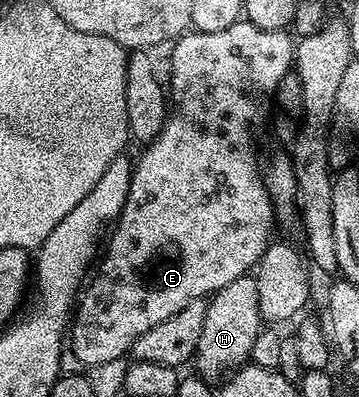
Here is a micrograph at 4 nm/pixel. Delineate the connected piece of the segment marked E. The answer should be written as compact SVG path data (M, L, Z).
M241 20L239 22L235 22L234 24L230 24L230 28L222 28L222 32L202 32L201 30L196 30L195 32L185 32L180 35L179 38L175 39L171 43L170 49L172 49L172 55L168 58L168 78L166 74L166 86L170 91L170 113L168 119L164 122L164 127L162 128L162 132L158 132L158 136L155 140L150 143L147 143L143 147L144 150L140 154L140 159L137 157L135 159L133 168L132 168L132 179L130 180L130 192L126 196L126 204L123 208L120 209L120 217L115 219L114 225L110 230L110 237L107 239L108 242L108 251L103 251L102 261L99 263L100 271L96 274L96 279L93 280L92 283L89 281L87 283L86 289L79 295L78 305L74 310L74 321L70 326L70 346L72 342L72 348L70 348L71 353L76 356L78 361L81 364L81 367L91 368L96 365L104 364L106 361L110 360L118 360L119 358L125 357L131 351L133 344L138 340L138 336L142 336L142 332L150 332L150 328L154 328L157 324L162 324L162 320L170 320L170 316L174 316L178 312L182 312L182 308L186 308L193 302L194 300L198 300L199 298L207 299L209 296L213 294L217 294L219 290L222 288L226 288L226 284L230 284L234 280L238 280L239 278L245 277L255 267L256 263L259 262L260 257L264 255L264 249L270 244L270 239L273 237L272 234L272 218L274 219L274 207L272 205L272 201L270 200L270 196L268 195L268 190L264 187L264 180L262 177L262 166L261 163L256 163L256 146L252 141L256 138L256 126L260 126L264 122L264 117L269 117L270 107L274 102L274 95L276 93L276 89L278 88L278 84L282 80L282 76L286 76L294 66L294 38L291 33L287 29L276 30L276 31L264 31L258 29L255 24L249 22L247 20Z

